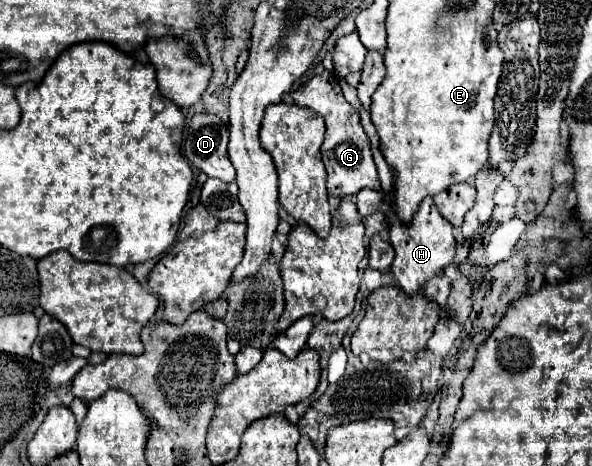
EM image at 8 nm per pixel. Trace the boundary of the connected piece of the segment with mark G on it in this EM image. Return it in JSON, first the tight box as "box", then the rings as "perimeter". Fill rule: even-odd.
{"box":[292,72,380,196],"perimeter":[[[334,72],[316,74],[310,82],[302,84],[296,92],[292,92],[294,104],[302,108],[310,108],[322,114],[326,122],[326,138],[322,144],[322,160],[328,172],[328,194],[330,196],[350,196],[358,194],[362,188],[380,190],[380,178],[376,172],[376,164],[372,158],[370,138],[366,136],[358,112],[344,100],[338,76]]]}

